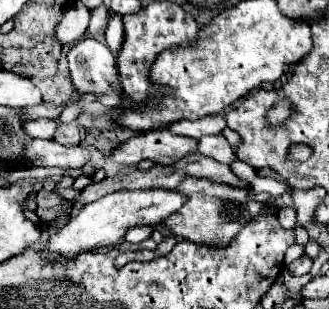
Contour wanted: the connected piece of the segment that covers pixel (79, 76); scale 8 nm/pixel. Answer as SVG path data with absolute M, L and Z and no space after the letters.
M82 38L68 55L68 67L72 84L80 92L94 92L108 110L120 106L122 90L114 88L118 80L116 58L110 48L94 38Z

